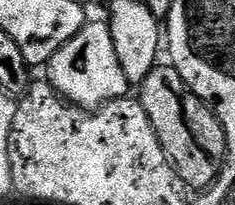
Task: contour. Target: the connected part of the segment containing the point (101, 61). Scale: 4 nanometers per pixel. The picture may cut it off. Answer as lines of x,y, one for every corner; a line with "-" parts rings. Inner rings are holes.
88,22
84,28
45,65
45,79
68,104
84,110
94,110
111,100
122,100
128,95
129,85
125,70
121,70
117,50
113,46
110,23

